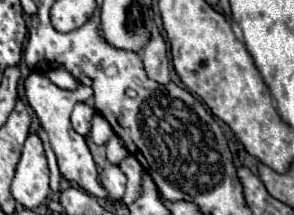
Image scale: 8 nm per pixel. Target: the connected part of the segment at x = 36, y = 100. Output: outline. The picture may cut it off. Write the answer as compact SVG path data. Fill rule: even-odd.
M32 71L26 81L24 81L24 93L26 93L26 99L30 103L30 107L34 109L34 113L38 115L40 119L40 125L42 129L48 133L50 137L50 145L56 153L56 159L58 159L58 167L60 167L60 173L78 183L82 189L86 189L90 195L98 197L98 199L108 199L108 191L98 183L96 179L96 165L94 165L94 159L88 151L88 145L84 141L82 135L78 135L72 125L70 125L70 113L74 109L76 103L82 103L86 101L88 97L92 97L92 89L86 87L86 85L80 85L78 89L74 91L64 91L60 87L56 87L46 73L38 73L38 71Z

